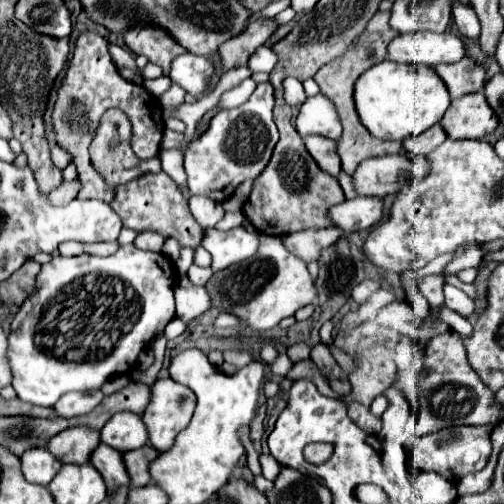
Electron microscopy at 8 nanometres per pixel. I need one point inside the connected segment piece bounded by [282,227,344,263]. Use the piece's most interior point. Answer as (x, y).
(307, 244)

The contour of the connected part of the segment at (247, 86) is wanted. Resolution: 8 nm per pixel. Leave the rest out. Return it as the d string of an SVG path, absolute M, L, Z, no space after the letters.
M252 77L244 79L238 87L230 89L230 91L226 91L226 93L222 95L222 99L220 99L220 109L230 109L230 107L242 105L242 103L254 93L254 89L256 89L254 79L252 79Z

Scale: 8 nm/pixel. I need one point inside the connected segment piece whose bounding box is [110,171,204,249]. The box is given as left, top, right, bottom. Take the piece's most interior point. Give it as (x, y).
(152, 202)

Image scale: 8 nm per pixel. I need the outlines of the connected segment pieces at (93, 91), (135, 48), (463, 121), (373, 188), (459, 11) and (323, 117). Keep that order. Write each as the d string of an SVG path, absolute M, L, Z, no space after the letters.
M82 31L76 39L74 55L68 65L68 71L64 75L64 81L58 89L58 99L54 103L52 111L52 125L56 133L56 141L64 151L70 155L70 163L76 165L78 179L80 179L80 193L78 199L100 199L110 203L114 189L108 187L100 175L96 175L90 159L88 159L88 147L92 141L94 131L98 129L102 107L118 107L126 113L126 117L132 123L132 141L130 147L140 159L148 159L158 155L160 139L164 133L164 121L162 121L162 107L160 101L148 93L142 85L136 85L132 81L126 81L120 77L118 67L114 65L110 53L108 53L108 39L98 35L96 31Z
M140 27L130 29L124 33L126 45L136 55L144 55L150 63L158 63L164 69L164 75L168 75L168 65L172 59L182 51L182 47L164 31L158 31L156 27Z
M472 93L472 95L464 95L460 99L454 99L450 103L448 111L444 113L444 117L438 121L438 125L446 131L448 139L482 139L496 129L498 119L496 119L492 107L488 105L484 93Z
M406 153L384 155L362 161L352 173L352 185L360 197L386 197L400 189L404 179L424 179L428 175L426 157L408 159Z
M456 3L454 19L456 19L456 27L462 33L462 37L478 39L478 35L480 35L480 21L476 19L476 13L472 11L470 5Z
M324 95L308 97L296 117L296 129L302 137L306 135L322 135L332 141L338 141L342 135L340 121L336 119L336 111L332 101Z

